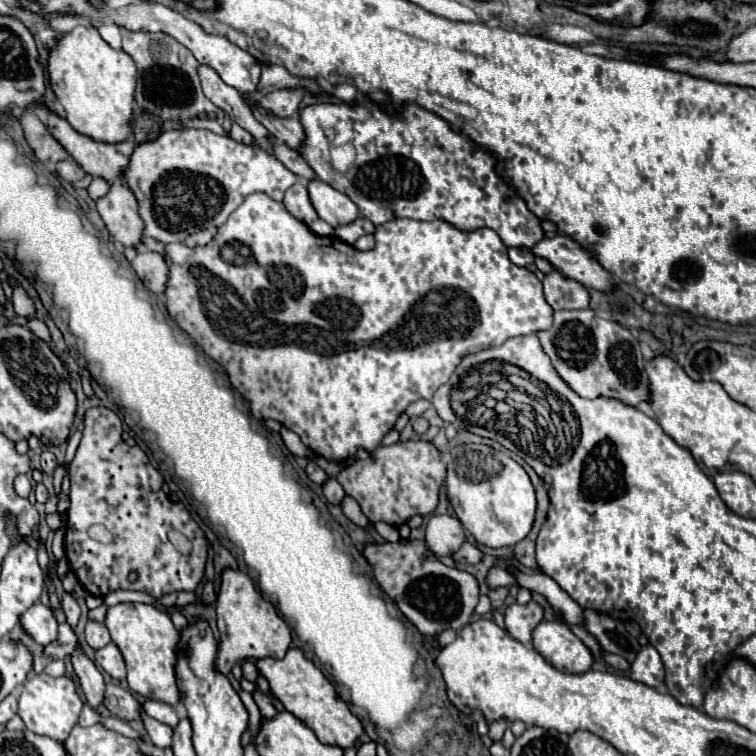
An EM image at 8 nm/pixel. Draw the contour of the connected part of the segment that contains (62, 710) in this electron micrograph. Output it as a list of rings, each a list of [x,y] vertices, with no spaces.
[[[40,672],[40,674],[32,674],[24,682],[24,690],[20,694],[18,704],[20,704],[20,716],[28,730],[54,738],[58,742],[64,742],[68,738],[68,732],[78,724],[78,716],[82,712],[84,700],[80,698],[72,678],[68,678],[68,676],[52,678],[44,672]]]

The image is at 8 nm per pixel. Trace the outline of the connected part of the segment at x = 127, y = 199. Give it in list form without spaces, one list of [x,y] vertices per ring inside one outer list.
[[[114,182],[106,196],[96,200],[98,212],[112,238],[122,246],[140,246],[144,222],[136,212],[136,198],[126,184]]]

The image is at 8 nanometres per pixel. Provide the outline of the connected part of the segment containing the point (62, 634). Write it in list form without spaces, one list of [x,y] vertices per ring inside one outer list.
[[[64,622],[58,626],[58,638],[44,646],[44,656],[48,658],[66,658],[76,648],[76,634],[74,630]]]

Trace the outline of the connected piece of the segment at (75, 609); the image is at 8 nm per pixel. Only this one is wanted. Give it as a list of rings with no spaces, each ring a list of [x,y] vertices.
[[[72,594],[62,596],[62,610],[66,614],[68,624],[74,628],[78,624],[78,618],[80,618],[80,606],[78,606],[78,602],[76,602],[76,598]]]

